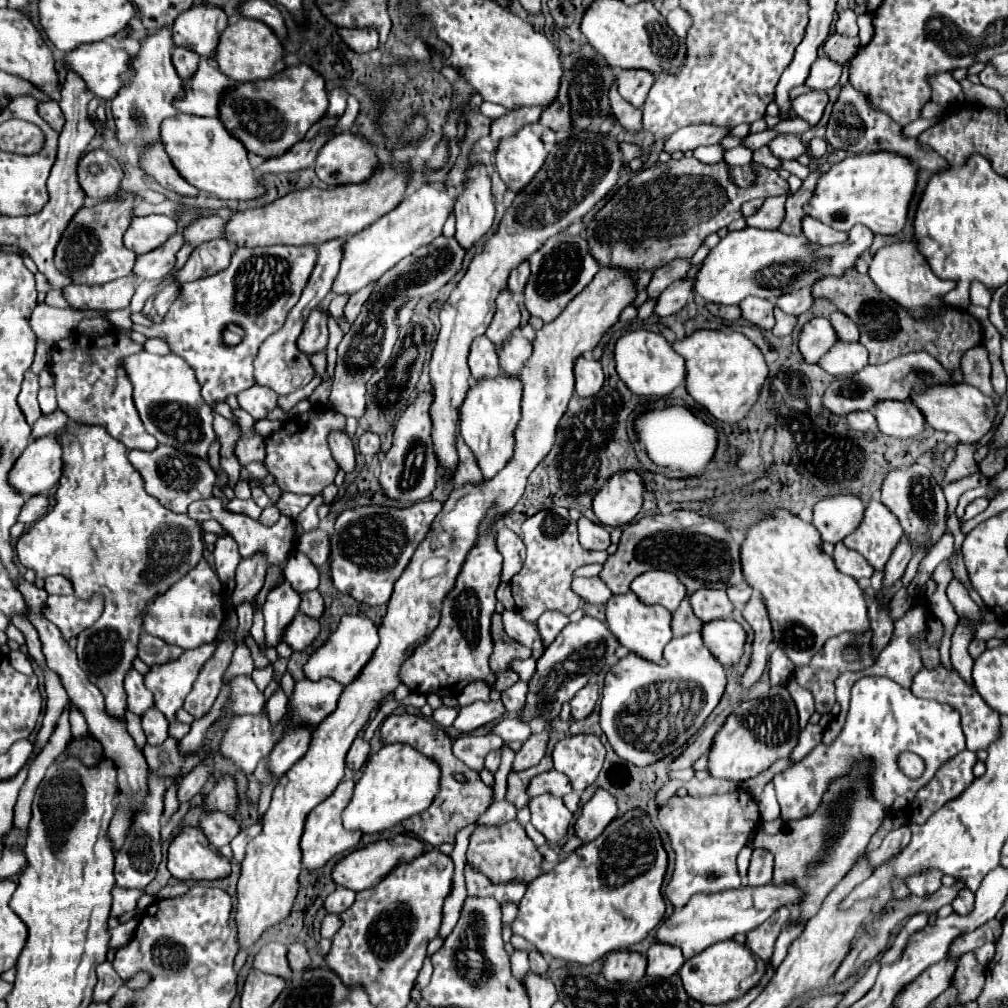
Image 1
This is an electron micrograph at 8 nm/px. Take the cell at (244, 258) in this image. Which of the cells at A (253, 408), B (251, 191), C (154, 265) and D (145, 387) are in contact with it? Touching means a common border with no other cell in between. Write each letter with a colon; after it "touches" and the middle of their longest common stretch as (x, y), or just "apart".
A: touches (245, 389)
B: apart
C: apart
D: touches (195, 376)

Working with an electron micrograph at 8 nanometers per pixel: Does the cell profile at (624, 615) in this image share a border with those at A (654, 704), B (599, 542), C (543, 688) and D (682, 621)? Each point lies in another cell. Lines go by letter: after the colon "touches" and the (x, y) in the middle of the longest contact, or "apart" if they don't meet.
A: touches (649, 659)
B: apart
C: touches (612, 633)
D: touches (670, 625)

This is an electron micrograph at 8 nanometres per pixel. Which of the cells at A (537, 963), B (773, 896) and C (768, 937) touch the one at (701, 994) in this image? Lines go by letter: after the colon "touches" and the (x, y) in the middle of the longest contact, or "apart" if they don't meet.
A: apart
B: touches (708, 946)
C: touches (754, 954)

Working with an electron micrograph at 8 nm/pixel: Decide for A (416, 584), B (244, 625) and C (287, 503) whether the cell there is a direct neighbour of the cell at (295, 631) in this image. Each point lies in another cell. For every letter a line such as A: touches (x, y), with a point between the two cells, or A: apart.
A: apart
B: apart
C: apart

